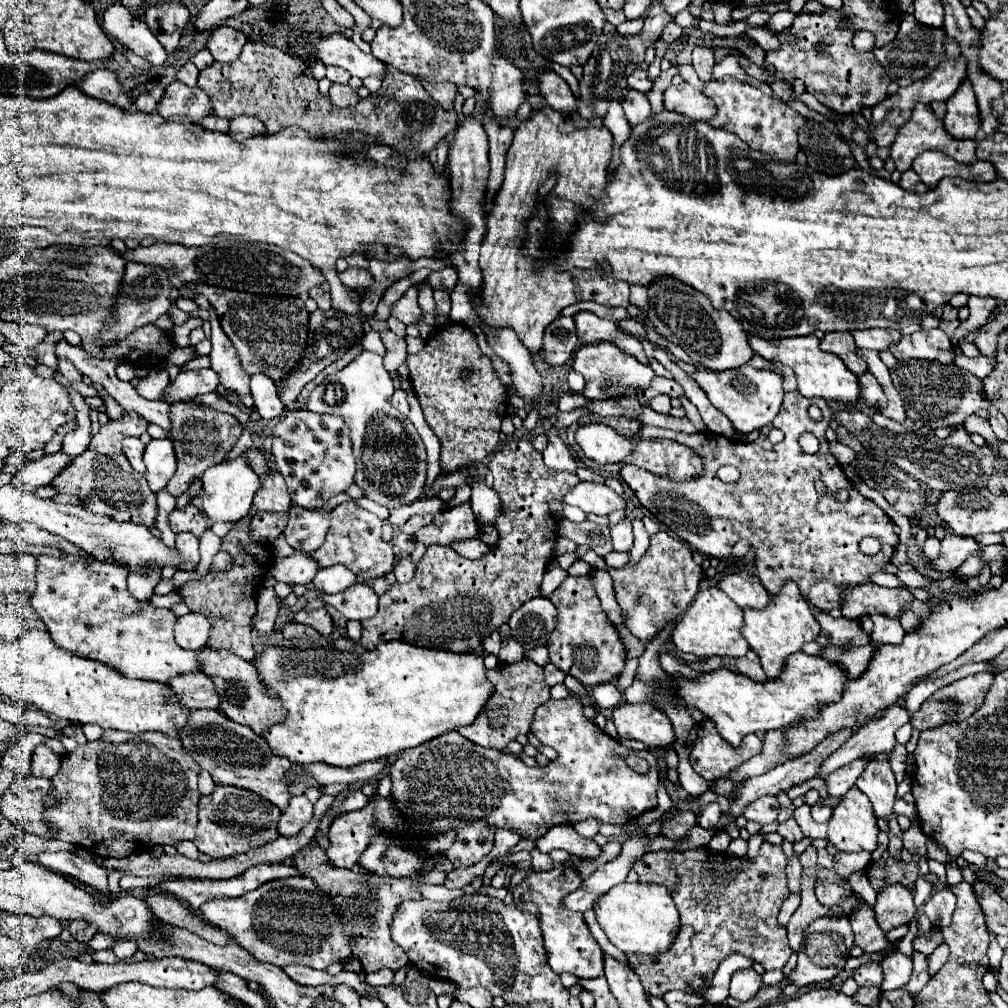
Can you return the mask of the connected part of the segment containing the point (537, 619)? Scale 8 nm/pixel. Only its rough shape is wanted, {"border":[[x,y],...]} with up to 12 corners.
{"border":[[546,597],[510,617],[512,639],[524,649],[546,645],[556,607]]}

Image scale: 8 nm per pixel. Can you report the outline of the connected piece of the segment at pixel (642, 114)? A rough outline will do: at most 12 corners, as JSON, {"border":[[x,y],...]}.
{"border":[[628,89],[622,99],[630,125],[652,115],[648,97]]}

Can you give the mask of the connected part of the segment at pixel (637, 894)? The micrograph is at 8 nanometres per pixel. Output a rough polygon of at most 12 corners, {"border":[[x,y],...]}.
{"border":[[620,883],[594,903],[624,953],[664,953],[678,909],[664,885]]}

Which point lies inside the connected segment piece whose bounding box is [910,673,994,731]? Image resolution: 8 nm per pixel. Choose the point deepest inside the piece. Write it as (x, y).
(958, 701)

